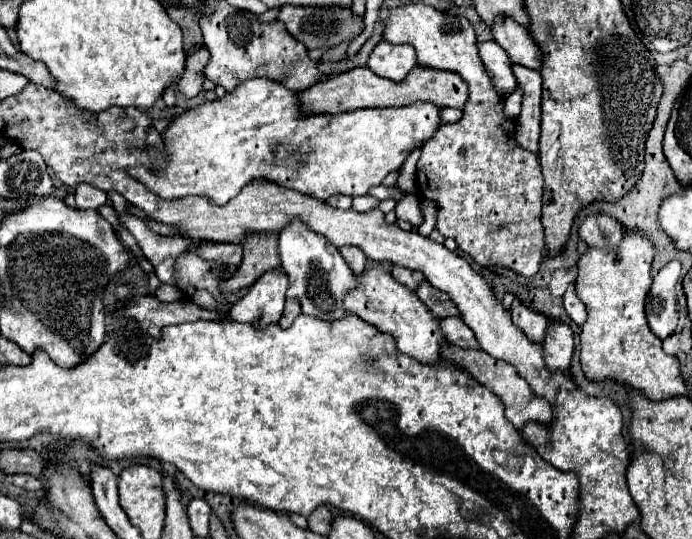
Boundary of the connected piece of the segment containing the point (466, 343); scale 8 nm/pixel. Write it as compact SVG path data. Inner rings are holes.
M459 317L439 319L439 329L443 331L443 335L447 337L449 343L461 345L467 349L479 349L477 341L473 339L473 331L469 331L469 327Z

